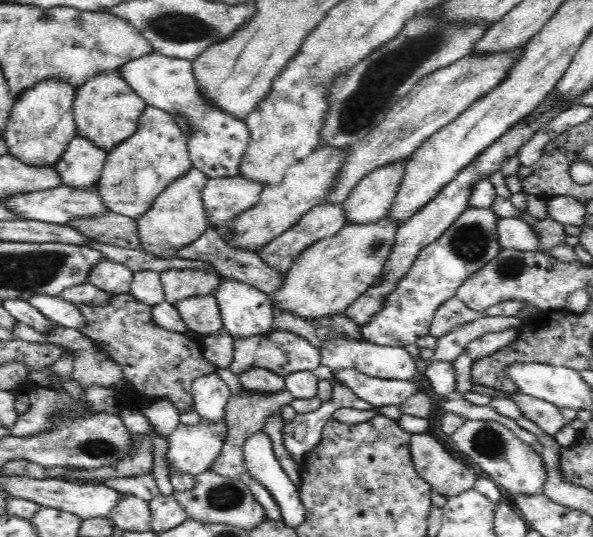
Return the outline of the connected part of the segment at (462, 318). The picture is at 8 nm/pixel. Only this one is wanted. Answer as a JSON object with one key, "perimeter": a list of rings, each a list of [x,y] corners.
{"perimeter":[[[455,296],[437,308],[430,325],[430,334],[436,338],[443,337],[445,333],[457,329],[459,325],[471,323],[471,321],[485,316],[488,315],[483,311],[469,309],[469,307]]]}

